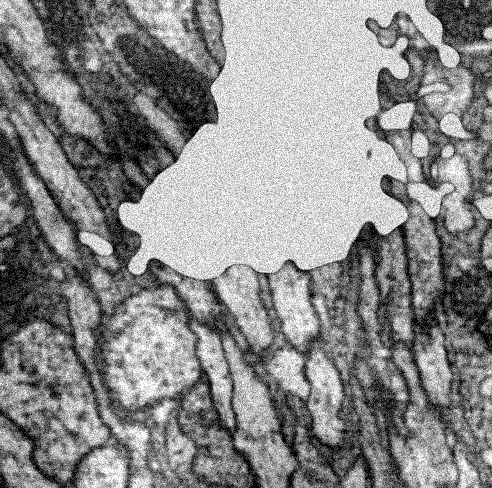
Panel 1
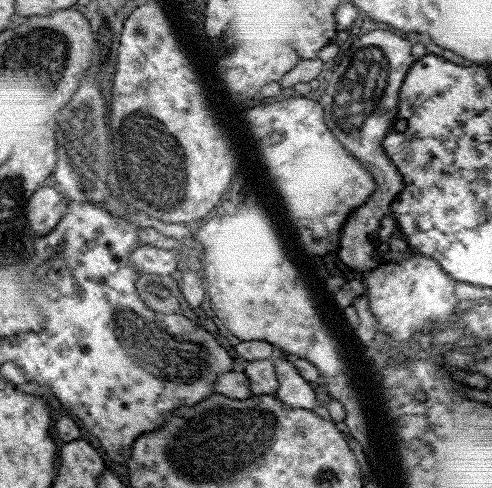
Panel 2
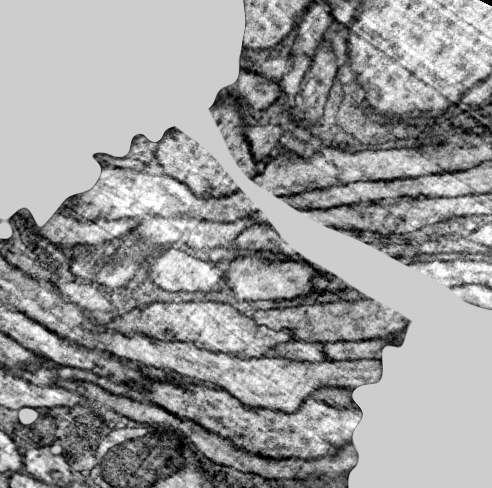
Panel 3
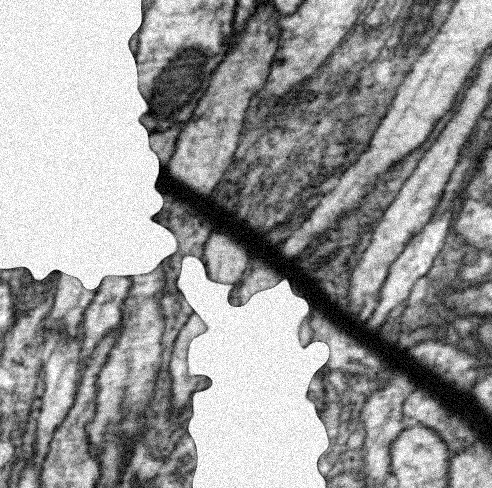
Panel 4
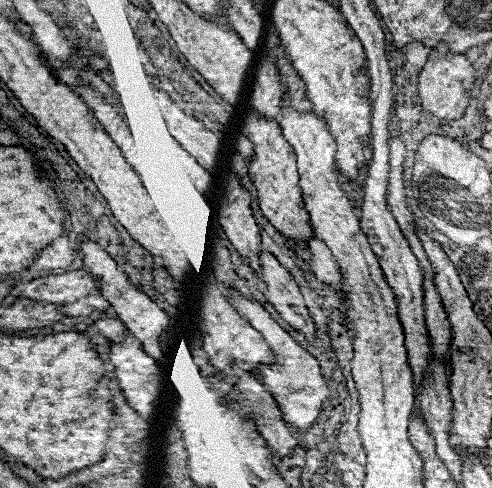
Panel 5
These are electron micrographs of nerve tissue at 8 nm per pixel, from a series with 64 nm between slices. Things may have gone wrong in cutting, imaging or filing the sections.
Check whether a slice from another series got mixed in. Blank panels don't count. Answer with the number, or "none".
2

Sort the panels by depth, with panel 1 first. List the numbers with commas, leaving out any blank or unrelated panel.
1, 4, 5, 3

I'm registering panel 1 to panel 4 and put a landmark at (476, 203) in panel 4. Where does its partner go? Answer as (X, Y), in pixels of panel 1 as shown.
(10, 197)

